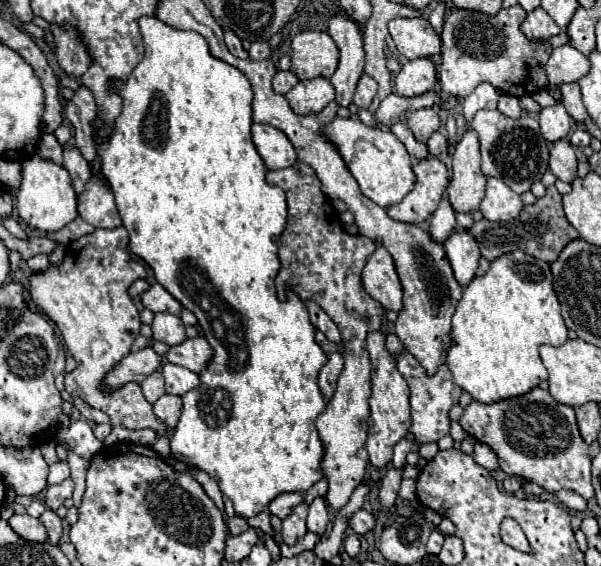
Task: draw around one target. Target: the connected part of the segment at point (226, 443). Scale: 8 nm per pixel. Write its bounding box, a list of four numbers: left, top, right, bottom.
[96,16,328,518]

